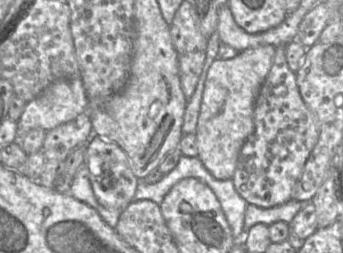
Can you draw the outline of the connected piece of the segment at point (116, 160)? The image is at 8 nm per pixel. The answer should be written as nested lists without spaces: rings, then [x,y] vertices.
[[[93,134],[86,144],[84,164],[94,195],[102,206],[123,210],[134,201],[139,179],[131,170],[127,154],[116,143]]]

